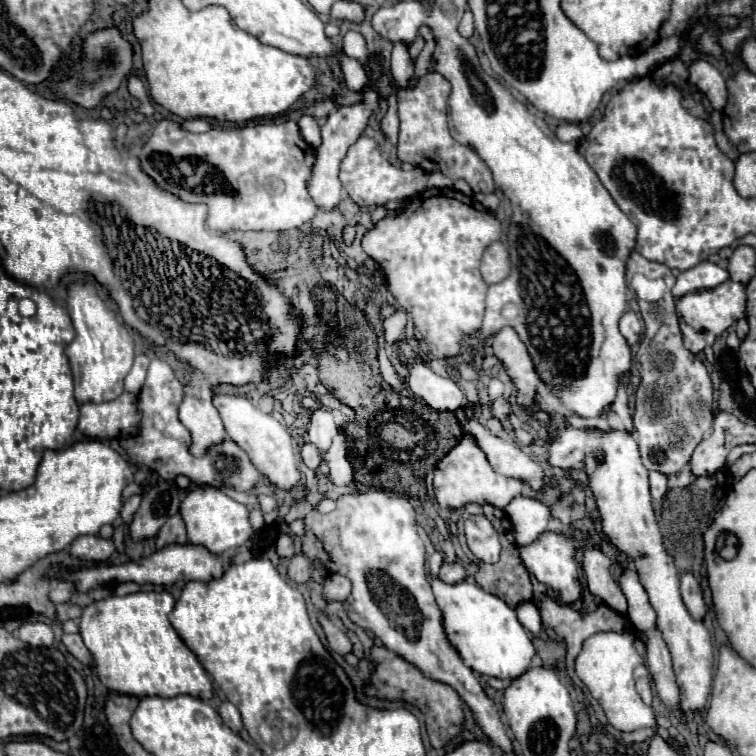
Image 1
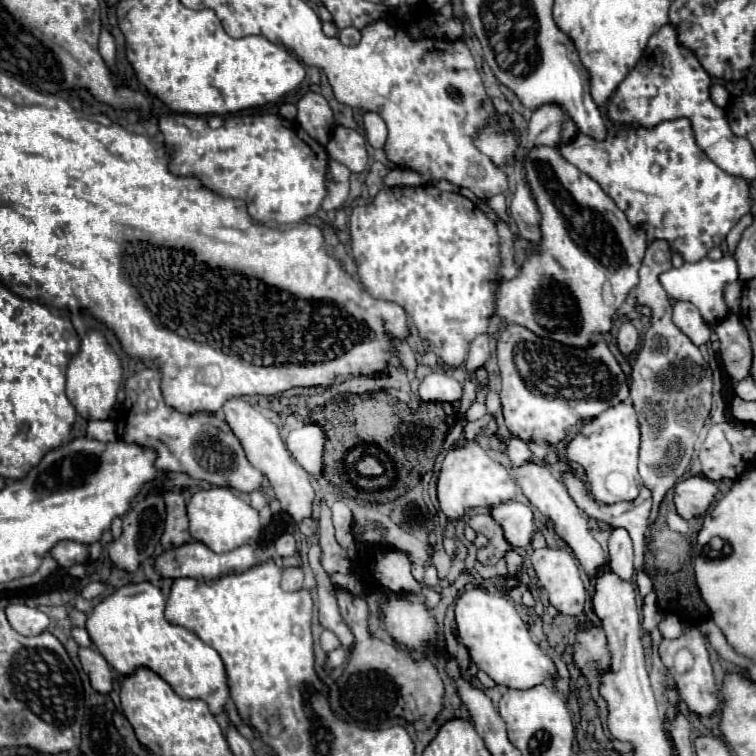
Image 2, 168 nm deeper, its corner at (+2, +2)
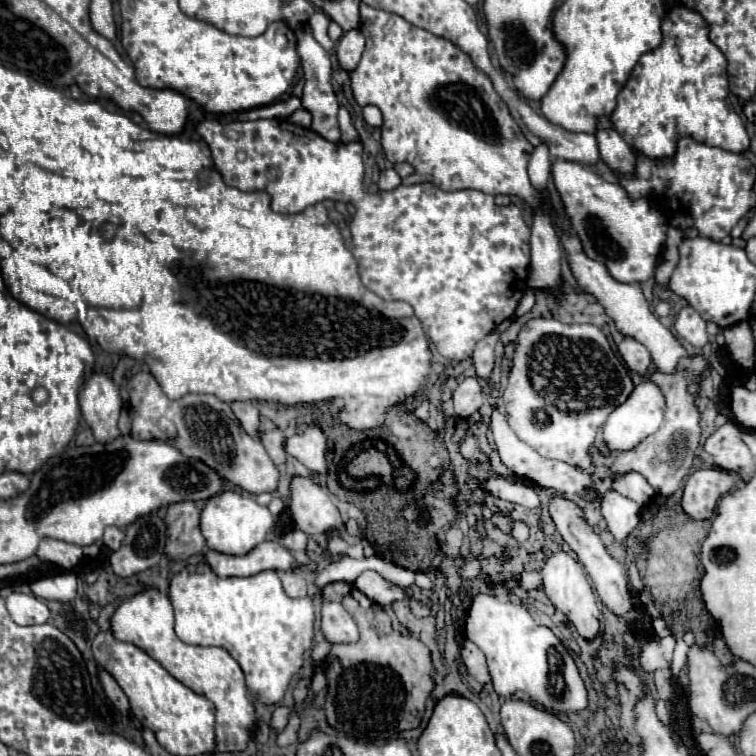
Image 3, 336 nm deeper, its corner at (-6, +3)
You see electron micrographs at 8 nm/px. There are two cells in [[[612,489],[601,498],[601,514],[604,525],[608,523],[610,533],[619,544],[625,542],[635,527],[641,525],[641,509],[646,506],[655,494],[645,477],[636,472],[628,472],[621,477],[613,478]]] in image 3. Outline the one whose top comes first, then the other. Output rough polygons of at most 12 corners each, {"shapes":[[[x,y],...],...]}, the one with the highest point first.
{"shapes":[[[628,472],[612,488],[646,506],[655,494],[645,477]],[[613,488],[601,498],[603,523],[619,544],[641,525],[643,506]]]}

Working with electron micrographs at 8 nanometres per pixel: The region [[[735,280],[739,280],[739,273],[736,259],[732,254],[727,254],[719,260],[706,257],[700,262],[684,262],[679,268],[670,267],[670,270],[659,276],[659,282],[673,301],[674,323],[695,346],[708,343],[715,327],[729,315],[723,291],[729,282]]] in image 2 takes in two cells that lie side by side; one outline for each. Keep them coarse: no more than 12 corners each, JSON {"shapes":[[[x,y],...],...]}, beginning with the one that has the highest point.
{"shapes":[[[732,254],[684,262],[659,276],[716,327],[729,315],[723,291],[739,280]],[[685,300],[673,302],[676,326],[698,347],[715,330],[698,308]]]}

